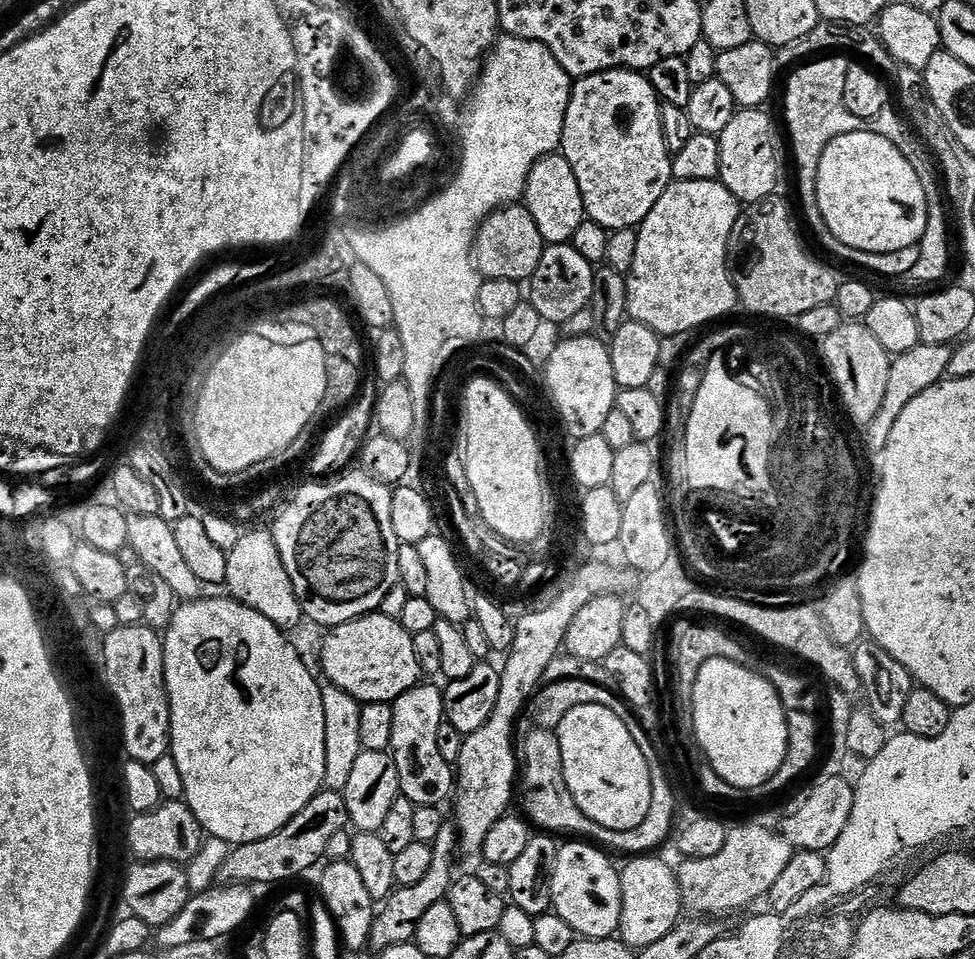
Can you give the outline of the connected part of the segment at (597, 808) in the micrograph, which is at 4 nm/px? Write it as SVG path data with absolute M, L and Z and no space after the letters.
M583 704L574 706L566 718L554 729L558 738L558 746L562 750L562 770L566 774L566 786L570 786L570 794L574 794L574 802L590 818L593 824L606 826L606 830L634 830L646 822L646 814L650 814L652 801L652 771L634 743L628 724L614 714L606 704Z

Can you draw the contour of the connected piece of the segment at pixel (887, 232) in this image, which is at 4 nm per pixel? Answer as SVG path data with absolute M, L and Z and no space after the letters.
M873 132L842 134L824 147L816 169L816 197L820 217L826 222L830 234L834 234L838 242L850 246L854 254L894 254L894 250L906 250L919 245L927 226L926 192L914 166L906 162L906 154L902 154L902 150L894 146L894 142Z

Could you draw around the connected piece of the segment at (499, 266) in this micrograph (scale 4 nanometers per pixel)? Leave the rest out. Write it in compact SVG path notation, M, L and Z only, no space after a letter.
M517 202L496 209L484 219L476 233L474 263L485 280L510 278L528 282L534 270L538 270L538 262L542 262L545 247L542 234L538 234L538 222L534 222L530 210L523 203Z

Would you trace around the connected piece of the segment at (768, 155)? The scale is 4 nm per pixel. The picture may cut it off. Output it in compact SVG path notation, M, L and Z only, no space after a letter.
M758 108L737 111L736 116L730 118L730 126L726 126L726 130L722 130L718 138L722 150L719 181L744 206L757 204L759 200L764 200L779 189L776 187L780 184L784 156L786 160L786 144L782 139L781 129L780 132L776 129L775 122L766 113L767 111Z

